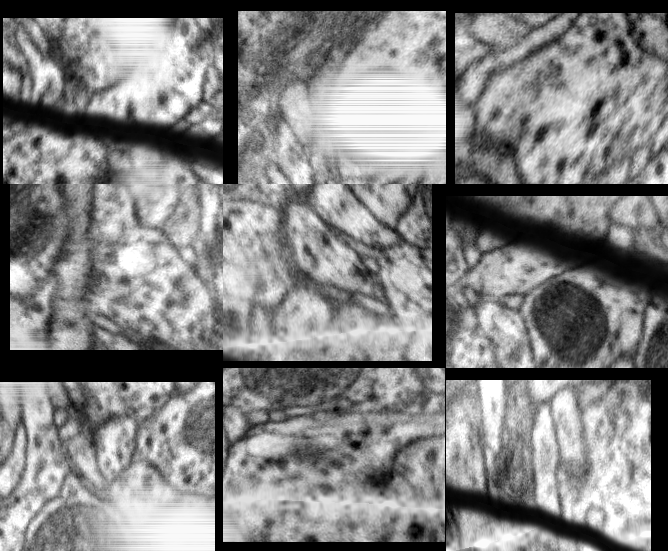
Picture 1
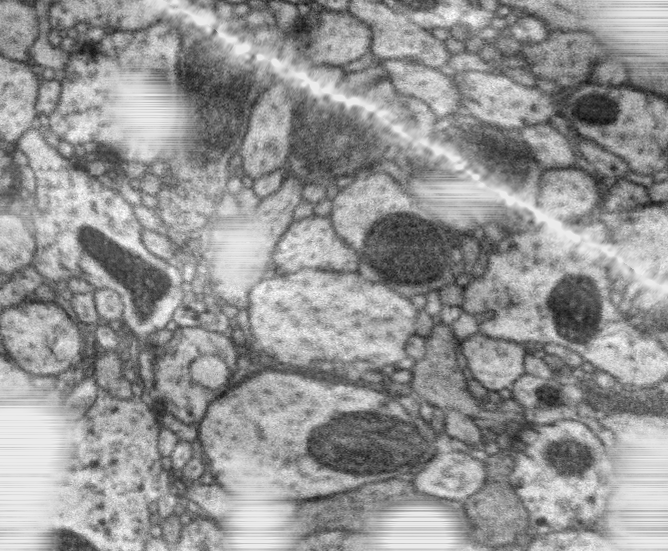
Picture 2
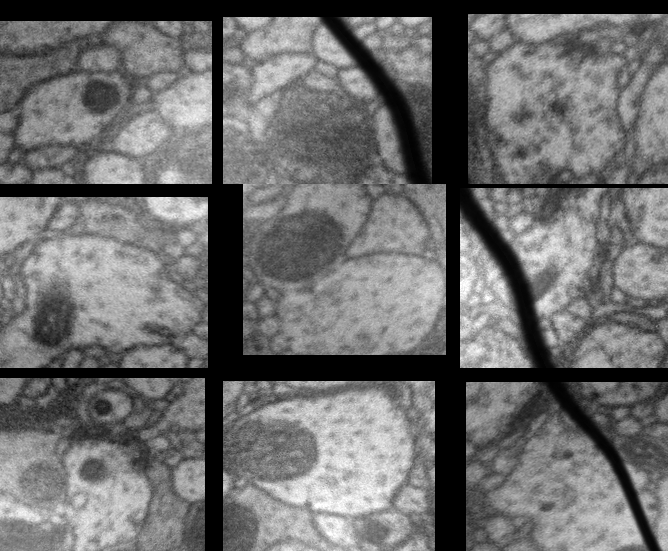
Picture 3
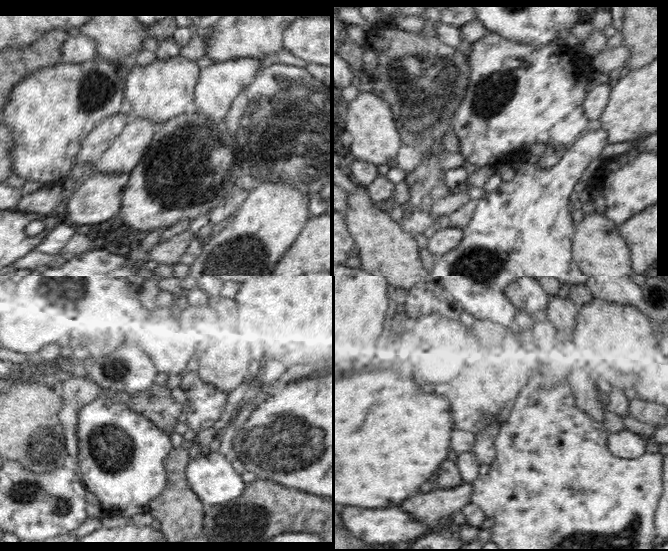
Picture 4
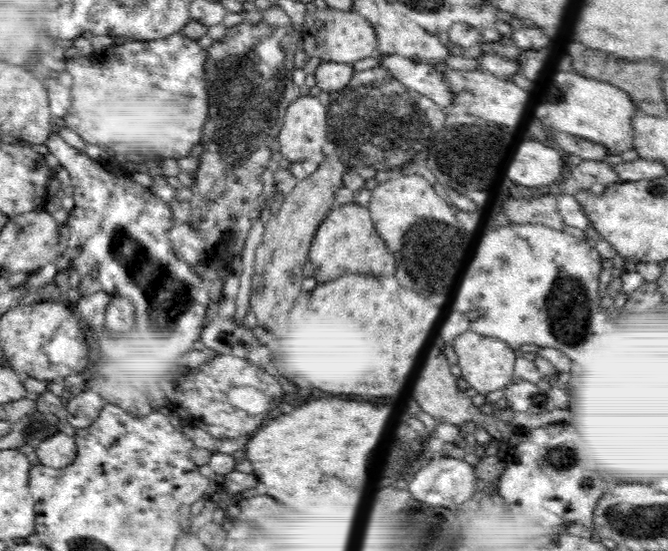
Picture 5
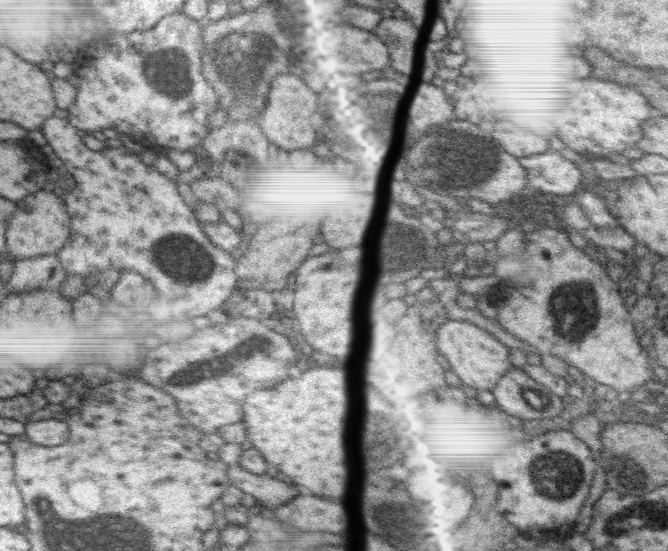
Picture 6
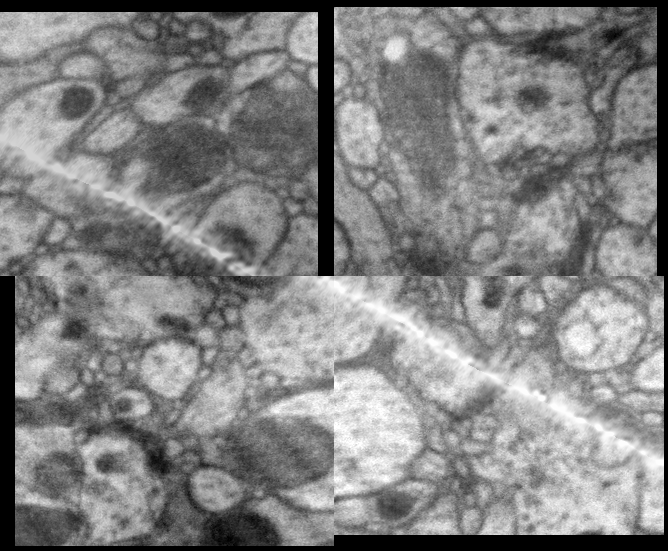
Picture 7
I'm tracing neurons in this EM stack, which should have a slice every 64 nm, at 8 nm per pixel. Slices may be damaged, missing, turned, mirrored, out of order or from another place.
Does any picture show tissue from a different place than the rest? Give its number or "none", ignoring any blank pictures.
1

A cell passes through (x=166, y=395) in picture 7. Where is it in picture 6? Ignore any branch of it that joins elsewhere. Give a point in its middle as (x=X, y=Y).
(x=471, y=353)

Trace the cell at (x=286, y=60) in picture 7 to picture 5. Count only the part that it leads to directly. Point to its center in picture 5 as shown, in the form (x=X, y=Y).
(x=421, y=79)

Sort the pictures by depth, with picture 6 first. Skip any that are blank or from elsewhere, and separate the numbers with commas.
6, 4, 2, 5, 3, 7

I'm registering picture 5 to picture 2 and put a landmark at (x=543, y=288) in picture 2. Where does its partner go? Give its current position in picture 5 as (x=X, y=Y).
(x=535, y=283)

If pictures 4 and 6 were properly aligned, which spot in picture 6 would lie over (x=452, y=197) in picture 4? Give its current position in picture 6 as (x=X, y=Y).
(x=207, y=185)

